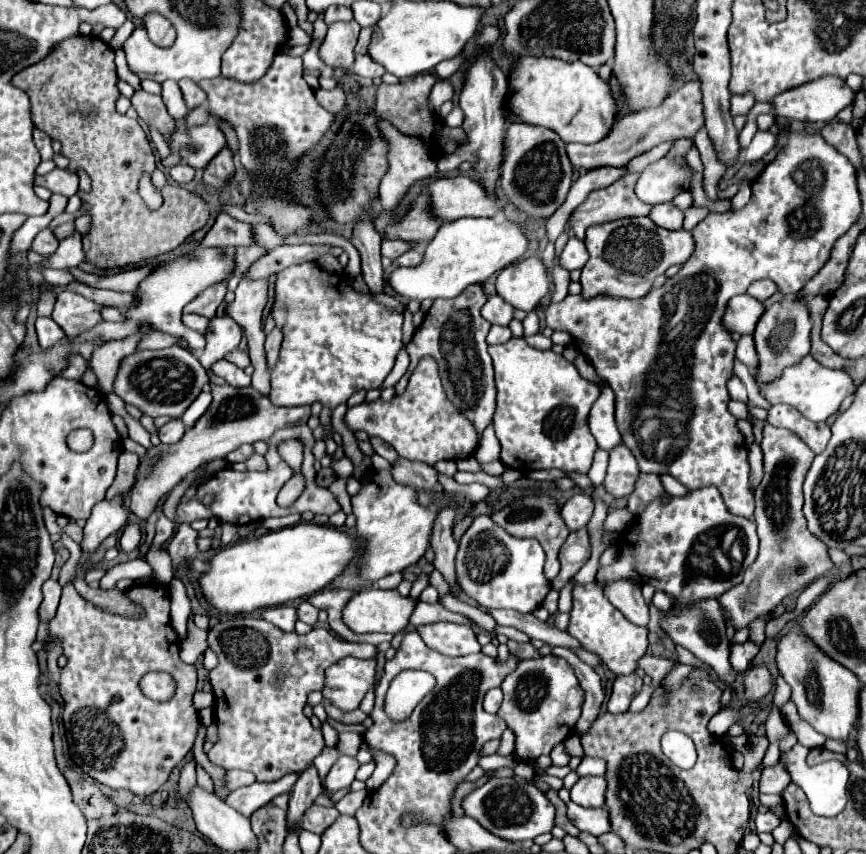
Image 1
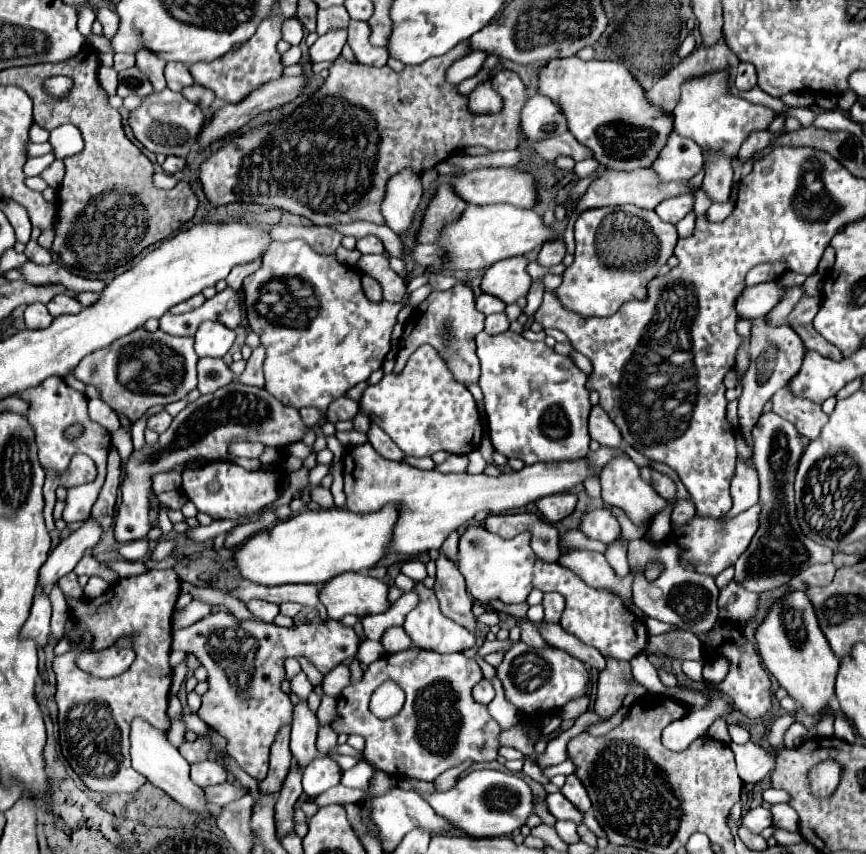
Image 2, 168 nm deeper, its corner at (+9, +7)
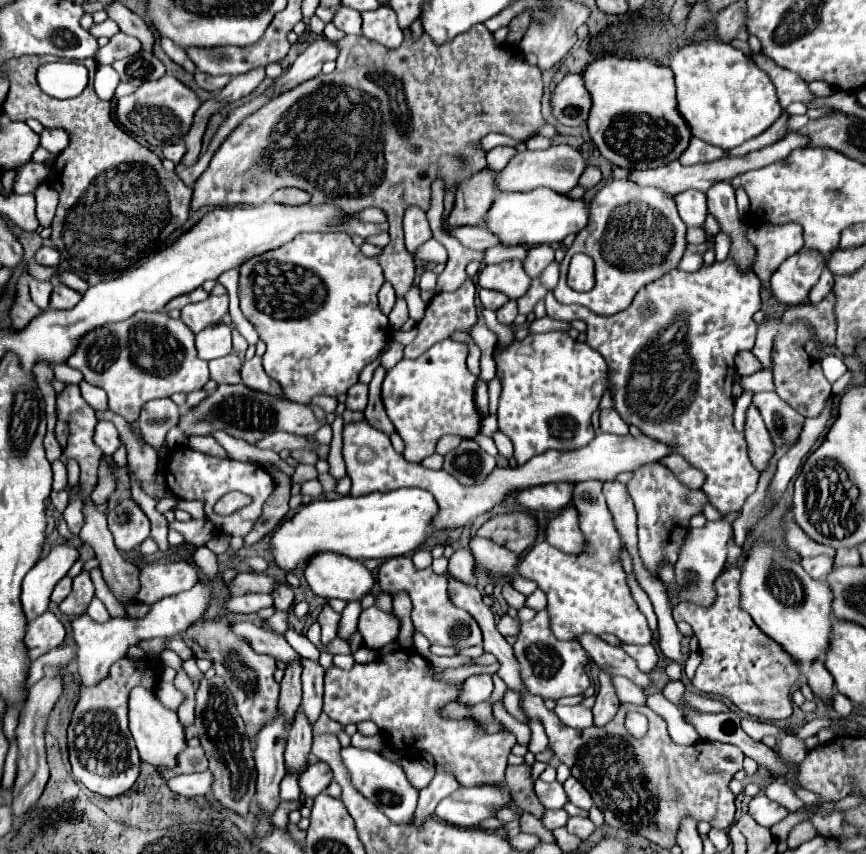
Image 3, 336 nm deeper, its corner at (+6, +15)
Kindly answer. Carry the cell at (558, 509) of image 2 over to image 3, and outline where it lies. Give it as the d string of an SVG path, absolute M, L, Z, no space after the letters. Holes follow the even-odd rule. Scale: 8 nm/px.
M548 483L516 493L516 503L530 511L560 511L572 499L572 483Z

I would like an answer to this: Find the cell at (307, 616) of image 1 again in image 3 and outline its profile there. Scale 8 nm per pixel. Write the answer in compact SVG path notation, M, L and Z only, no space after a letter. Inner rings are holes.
M280 583L280 589L276 589L276 593L272 593L272 597L274 597L274 605L282 611L288 611L294 603L294 593L286 583Z

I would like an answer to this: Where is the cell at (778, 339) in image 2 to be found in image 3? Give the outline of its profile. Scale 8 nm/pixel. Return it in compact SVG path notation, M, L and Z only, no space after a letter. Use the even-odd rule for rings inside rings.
M756 407L748 409L744 433L746 433L746 441L748 441L750 461L752 461L752 465L756 465L756 471L764 473L768 469L768 463L770 463L776 447L772 445L770 433L768 433L768 429L766 429Z

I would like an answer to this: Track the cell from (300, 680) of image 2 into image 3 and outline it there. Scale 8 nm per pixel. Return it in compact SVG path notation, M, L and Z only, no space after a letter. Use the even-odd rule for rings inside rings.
M234 623L232 631L238 637L244 637L244 641L248 641L248 645L252 645L252 649L256 653L264 653L270 655L282 663L290 663L290 661L300 661L300 655L288 645L288 641L282 635L276 633L268 633L262 627L256 627L252 623Z

